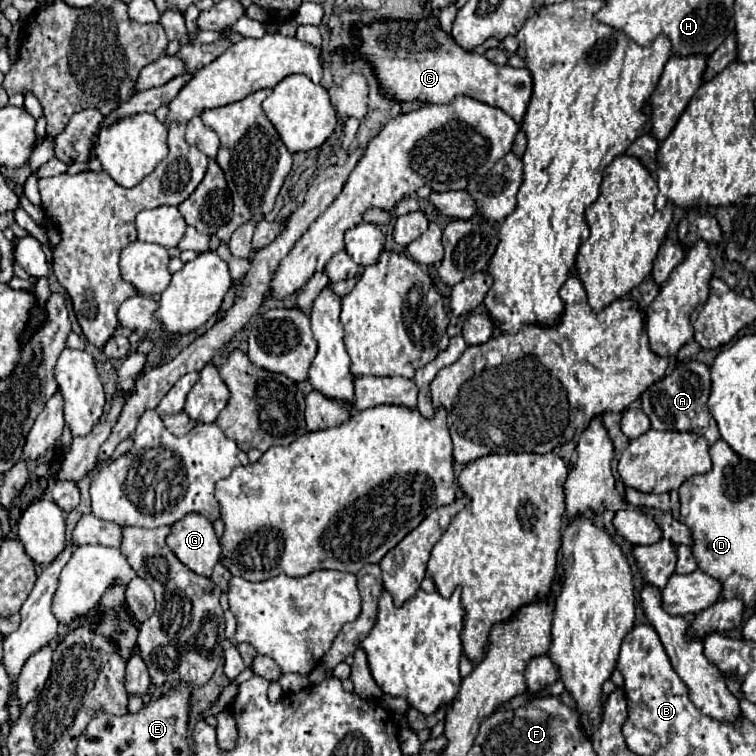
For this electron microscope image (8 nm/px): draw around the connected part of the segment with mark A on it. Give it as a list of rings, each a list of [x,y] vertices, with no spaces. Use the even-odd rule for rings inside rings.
[[[683,361],[669,375],[665,375],[657,383],[653,383],[641,395],[641,407],[643,407],[645,415],[651,419],[653,429],[699,433],[707,441],[707,445],[713,445],[715,441],[719,441],[719,431],[707,409],[709,393],[711,393],[709,367],[699,361]]]

